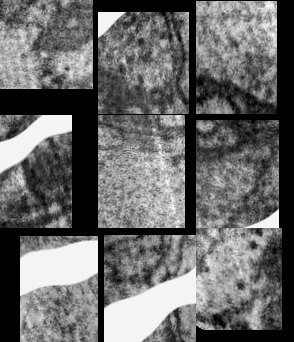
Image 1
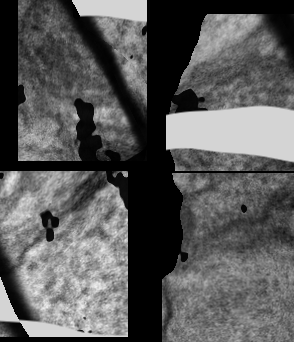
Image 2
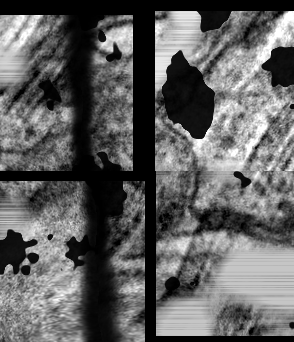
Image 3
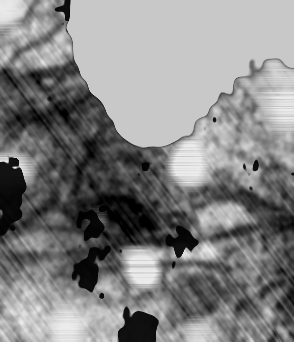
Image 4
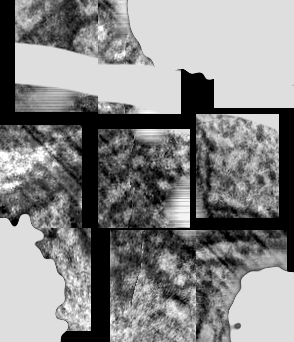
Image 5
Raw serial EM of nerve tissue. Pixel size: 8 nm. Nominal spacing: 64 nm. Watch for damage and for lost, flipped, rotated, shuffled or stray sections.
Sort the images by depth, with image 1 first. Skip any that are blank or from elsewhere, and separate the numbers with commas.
1, 4, 2, 3, 5

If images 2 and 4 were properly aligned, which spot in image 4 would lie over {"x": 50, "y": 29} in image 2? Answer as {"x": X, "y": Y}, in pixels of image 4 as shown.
{"x": 106, "y": 185}

